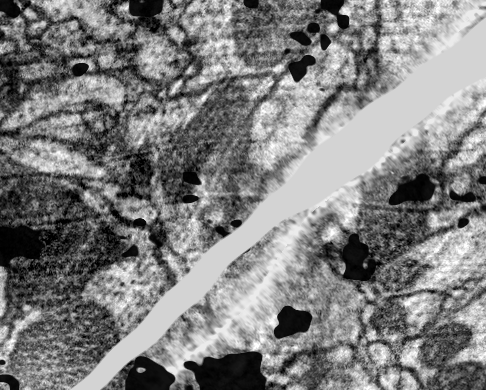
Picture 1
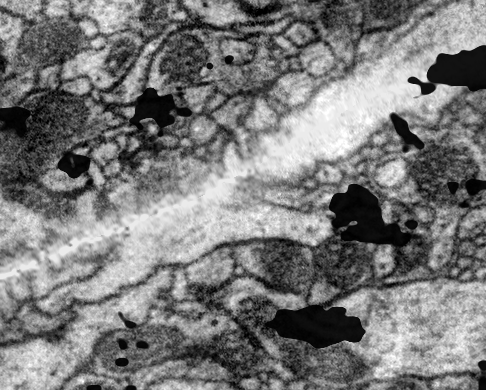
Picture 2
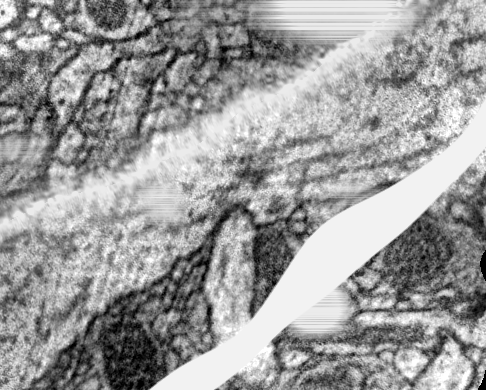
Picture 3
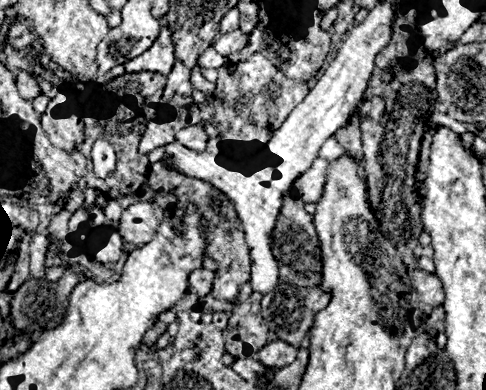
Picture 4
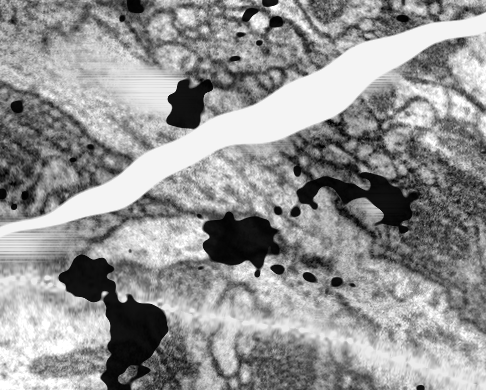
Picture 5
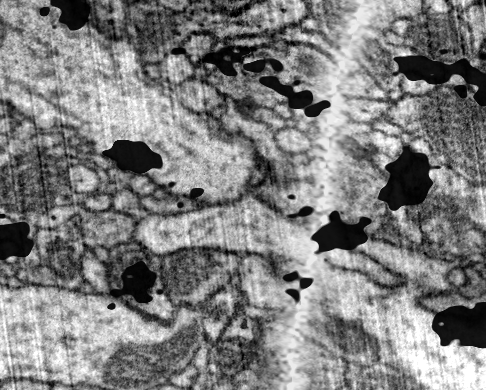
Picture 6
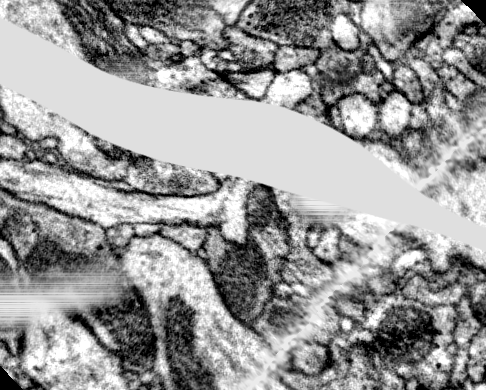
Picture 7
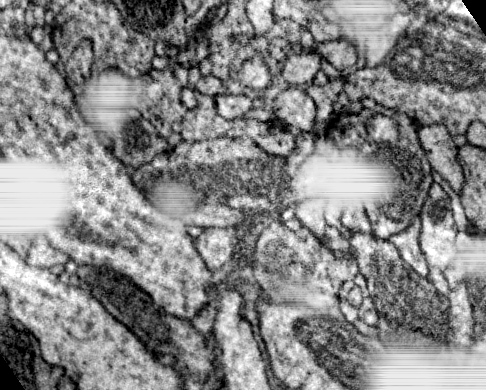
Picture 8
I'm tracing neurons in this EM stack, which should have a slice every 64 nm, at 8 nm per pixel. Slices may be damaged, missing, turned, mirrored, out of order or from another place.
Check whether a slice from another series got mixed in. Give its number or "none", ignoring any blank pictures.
1

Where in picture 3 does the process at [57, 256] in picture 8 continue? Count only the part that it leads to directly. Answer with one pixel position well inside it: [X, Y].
[410, 363]

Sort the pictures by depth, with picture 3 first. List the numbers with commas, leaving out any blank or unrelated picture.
3, 5, 6, 2, 4, 7, 8

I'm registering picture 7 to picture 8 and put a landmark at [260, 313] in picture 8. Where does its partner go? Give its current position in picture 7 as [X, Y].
[122, 187]

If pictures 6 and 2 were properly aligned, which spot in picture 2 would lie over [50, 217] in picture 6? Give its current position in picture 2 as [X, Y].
[424, 211]

